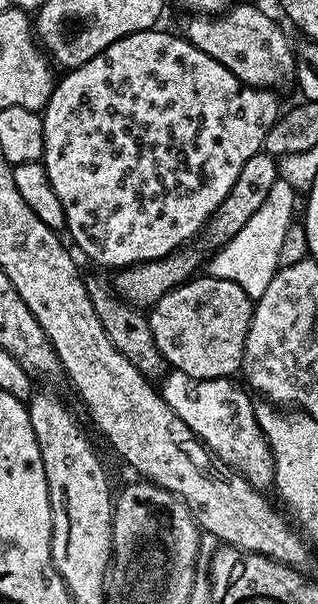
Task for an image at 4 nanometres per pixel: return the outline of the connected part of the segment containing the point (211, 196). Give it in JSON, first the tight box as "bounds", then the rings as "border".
{"bounds":[42,29,282,269],"border":[[[153,29],[130,33],[114,45],[98,53],[90,61],[71,68],[67,73],[55,80],[52,96],[42,112],[44,121],[44,158],[42,160],[46,169],[46,177],[50,177],[50,189],[62,201],[64,210],[64,227],[70,238],[76,242],[75,250],[93,259],[100,267],[123,269],[133,267],[139,263],[149,263],[155,259],[166,257],[178,248],[191,244],[192,239],[203,232],[208,224],[208,218],[226,201],[226,197],[234,189],[234,181],[238,181],[238,173],[242,173],[242,165],[250,161],[259,151],[264,150],[267,131],[275,125],[275,121],[282,114],[280,99],[275,90],[266,87],[246,87],[226,65],[214,61],[202,49],[187,39],[183,34],[171,35],[168,31]]]}

